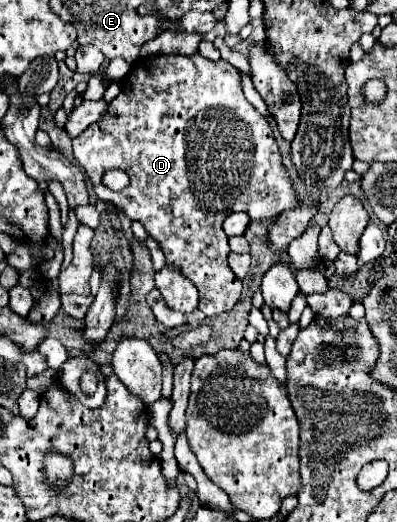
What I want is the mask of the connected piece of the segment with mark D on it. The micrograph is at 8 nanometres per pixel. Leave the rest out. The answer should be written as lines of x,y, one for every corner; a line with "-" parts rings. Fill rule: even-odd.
157,54
157,56
149,56
149,58
139,58
137,62
131,64
131,70
129,74
123,78
123,82
119,82
121,86
121,92
115,100
109,102
107,106
107,112
95,122
91,124
81,136
77,136
77,140
73,140
73,156
75,160
81,164
81,168
87,172
91,184
93,184
93,192
99,200
109,200
113,202
117,208
121,208
131,220
137,220
145,226
145,230
149,232
149,236
153,236
165,258
167,258
167,266
173,266
177,268
185,278
189,278
197,290
199,290
199,310
211,318
211,316
217,316
217,314
223,314
227,310
231,310
237,302
239,302
239,296
241,296
241,280
237,280
237,276
233,276
229,264
227,264
227,256
229,256
229,244
227,244
227,236
221,228
223,220
231,214
231,212
245,212
250,217
251,221
254,220
267,220
267,218
275,218
277,212
283,212
283,210
289,210
289,208
295,208
299,198
297,198
297,192
291,184
291,178
289,178
289,172
287,168
283,166
281,162
281,154
279,154
279,148
277,148
277,142
275,142
275,136
273,136
273,130
267,122
267,118
263,118
249,102
247,98
243,96
243,88
241,88
241,72
237,68
233,68
229,62
225,60
219,60
219,62
213,62
213,60
207,60
203,58
201,54
193,54
193,56
181,56
181,54
-
113,168
119,168
123,172
127,172
129,176
129,186
119,190
119,192
113,192
109,188
105,188
101,184
101,176
105,170
113,170

